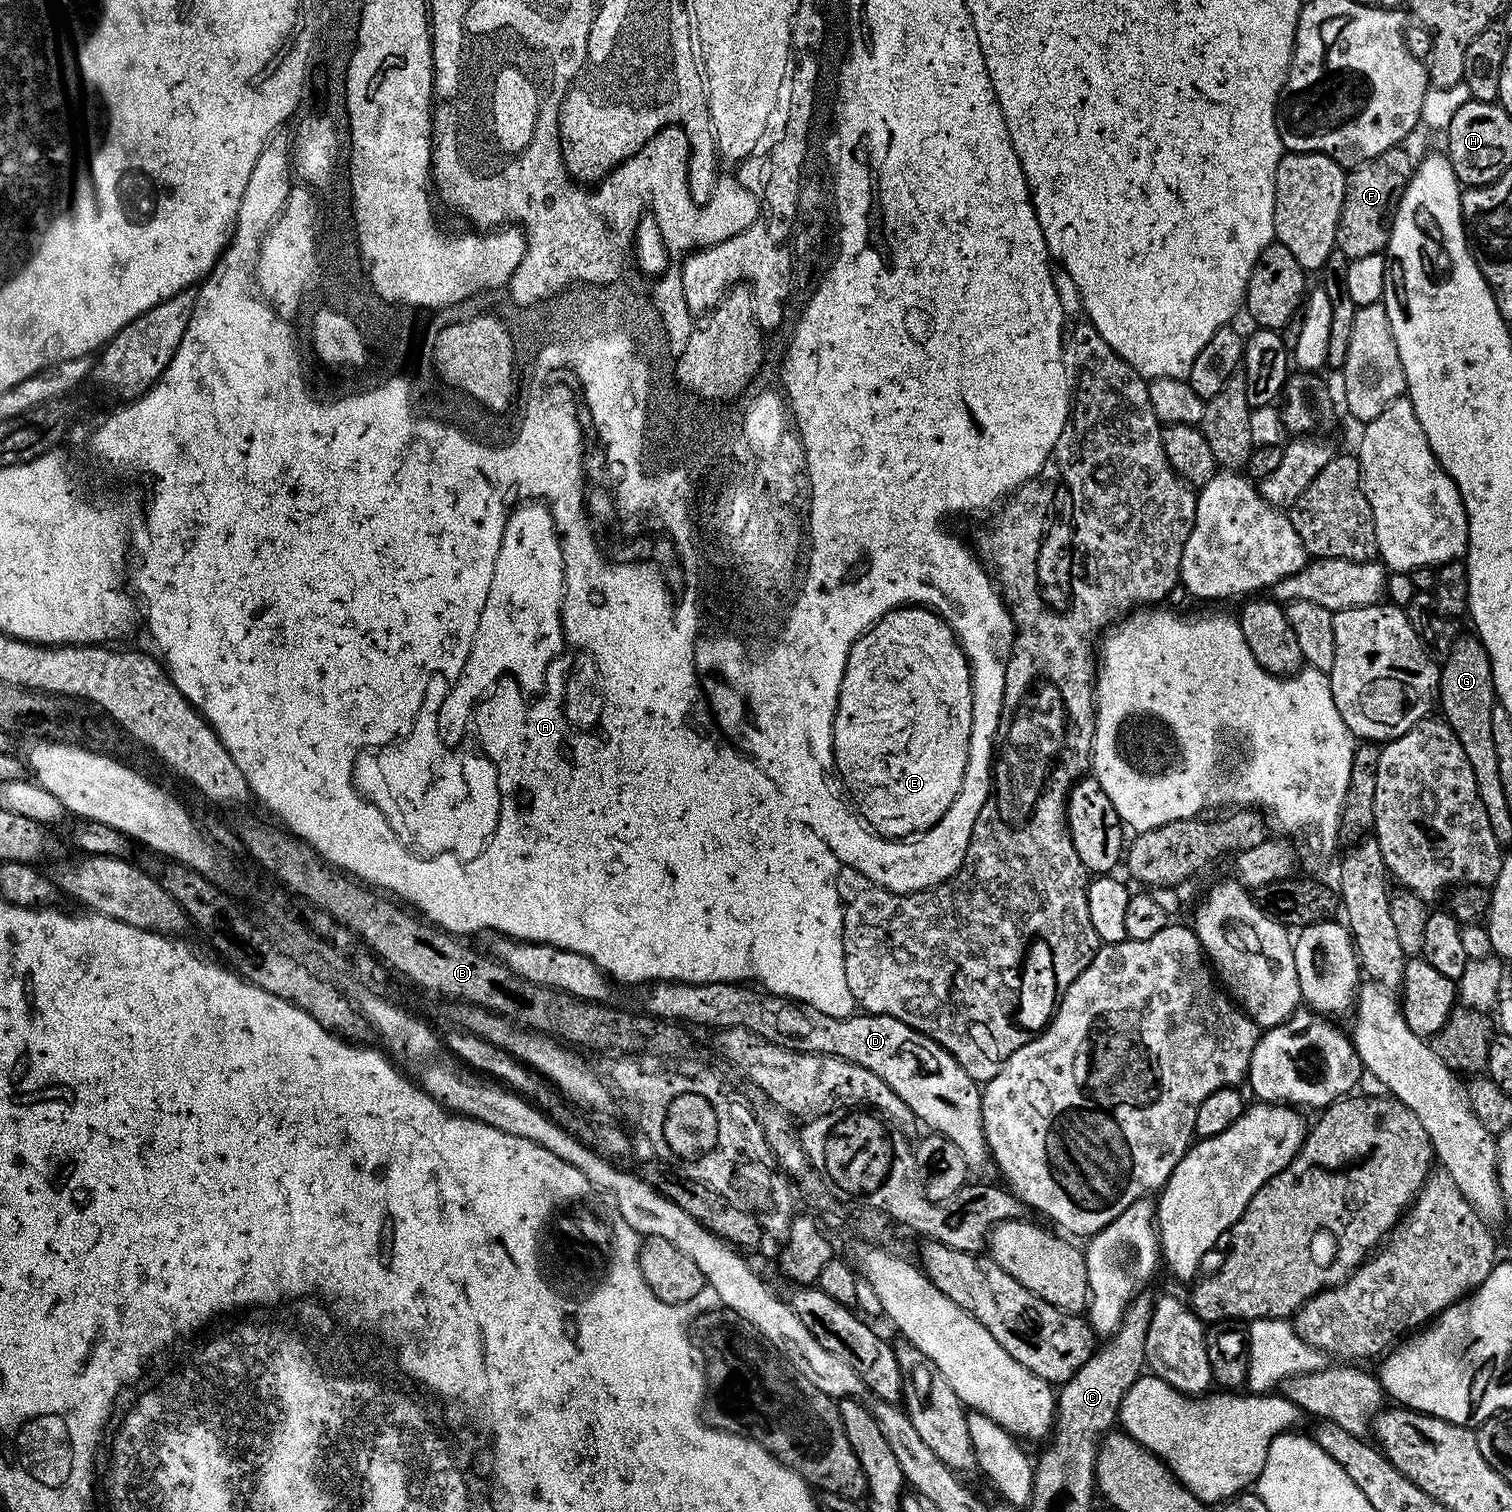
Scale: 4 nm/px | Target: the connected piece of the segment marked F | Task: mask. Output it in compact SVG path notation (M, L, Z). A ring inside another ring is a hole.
M1397 146L1370 158L1361 164L1353 164L1346 172L1346 194L1342 202L1342 214L1338 218L1335 251L1351 262L1383 253L1392 232L1392 216L1400 203L1400 195L1414 171L1414 160L1408 157L1404 146Z

